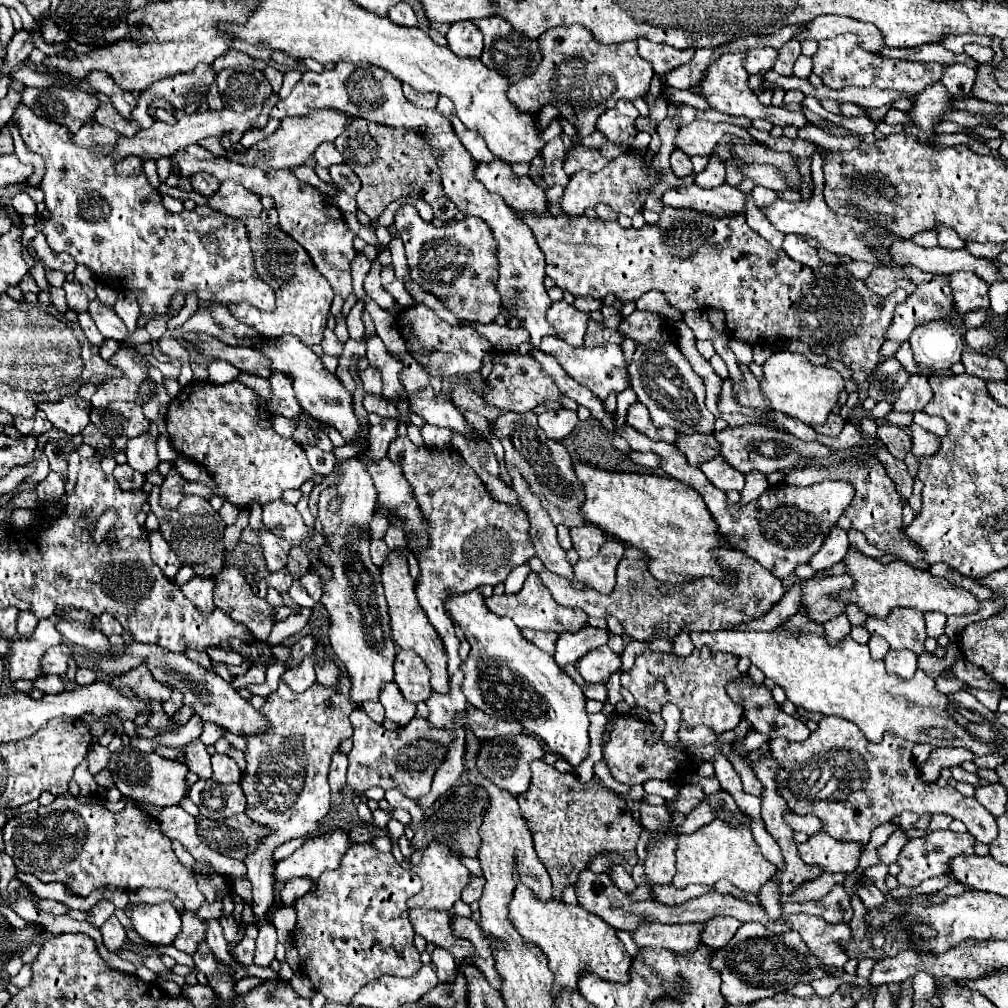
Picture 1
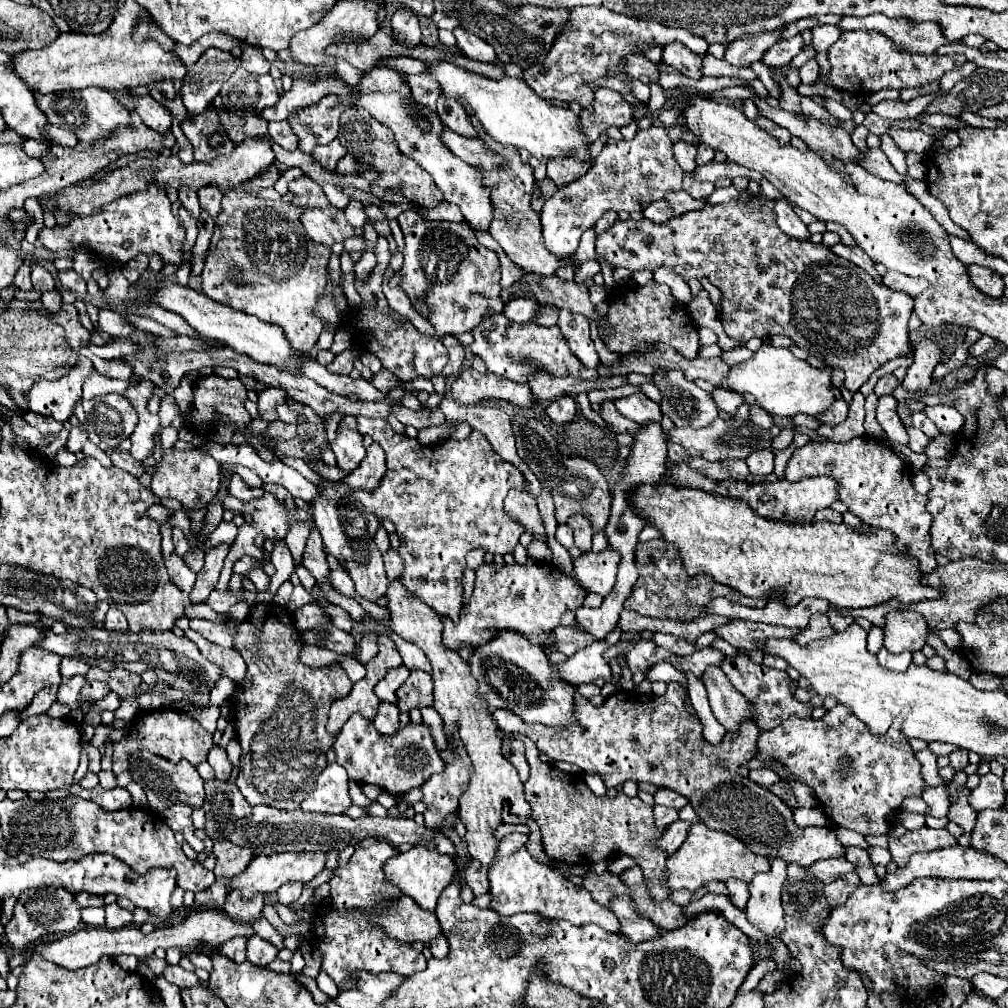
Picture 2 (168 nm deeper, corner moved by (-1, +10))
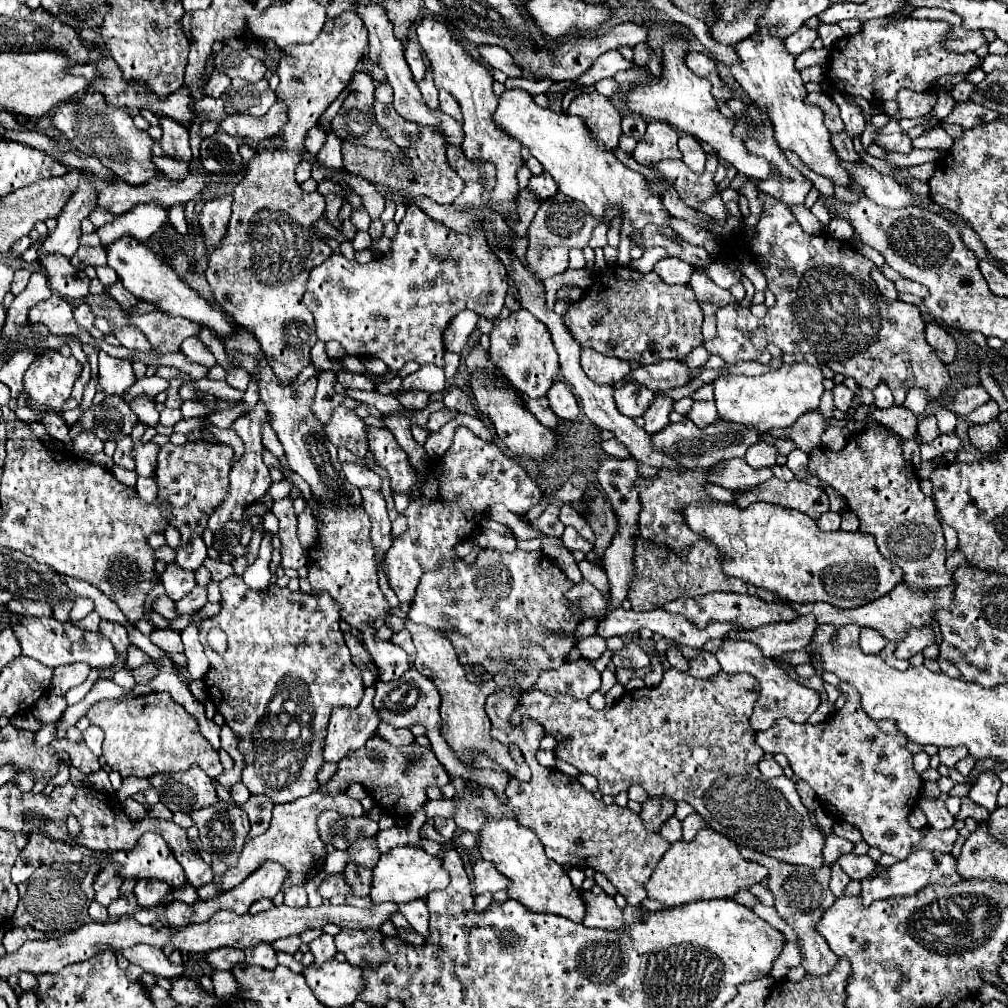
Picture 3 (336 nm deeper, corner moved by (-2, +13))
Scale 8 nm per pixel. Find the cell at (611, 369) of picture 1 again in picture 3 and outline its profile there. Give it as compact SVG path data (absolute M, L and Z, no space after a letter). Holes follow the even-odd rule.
M523 309L513 311L507 319L495 319L493 325L495 327L489 333L489 359L509 379L509 383L513 383L515 389L529 397L543 397L555 379L559 379L559 357L555 345L551 343L551 335L547 335L547 327Z

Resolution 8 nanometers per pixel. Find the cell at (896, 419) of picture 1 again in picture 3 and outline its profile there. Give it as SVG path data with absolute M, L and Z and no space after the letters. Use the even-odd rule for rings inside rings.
M979 385L979 387L969 387L969 389L959 389L957 397L951 397L947 401L947 409L953 411L955 415L969 415L983 403L987 403L991 397L989 393Z

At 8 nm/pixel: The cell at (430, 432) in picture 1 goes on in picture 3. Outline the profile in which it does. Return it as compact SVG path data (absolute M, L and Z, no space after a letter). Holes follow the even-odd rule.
M457 387L447 389L447 393L443 395L443 403L445 403L447 409L457 409L457 411L463 411L463 413L469 413L469 415L475 415L475 417L479 415L475 411L473 403L469 401L469 397L463 391L459 391Z

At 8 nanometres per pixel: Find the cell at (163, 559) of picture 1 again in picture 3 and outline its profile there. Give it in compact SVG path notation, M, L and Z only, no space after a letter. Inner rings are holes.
M167 563L165 571L161 575L161 583L163 583L169 599L179 601L195 587L195 573L183 571L181 567L175 567L175 563Z

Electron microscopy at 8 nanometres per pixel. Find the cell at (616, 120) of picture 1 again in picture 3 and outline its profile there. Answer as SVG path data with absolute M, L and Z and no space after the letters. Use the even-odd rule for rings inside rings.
M599 91L591 93L579 93L573 103L569 105L571 115L579 115L585 125L597 135L599 141L603 141L605 149L613 151L621 137L621 113L613 105L613 101Z

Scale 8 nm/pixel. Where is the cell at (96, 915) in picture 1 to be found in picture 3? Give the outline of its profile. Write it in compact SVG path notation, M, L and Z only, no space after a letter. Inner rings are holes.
M137 881L135 889L133 889L133 893L137 897L137 903L143 909L159 905L169 891L171 891L171 887L161 883L161 881Z

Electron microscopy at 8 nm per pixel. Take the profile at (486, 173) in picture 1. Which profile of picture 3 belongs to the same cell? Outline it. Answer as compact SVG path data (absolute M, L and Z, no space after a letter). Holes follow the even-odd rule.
M369 3L369 5L355 5L355 11L357 15L363 19L367 31L369 31L369 59L375 61L387 75L387 83L393 87L395 91L395 101L393 101L393 107L397 109L397 113L407 119L407 121L413 121L421 127L433 127L437 129L445 141L449 145L455 145L459 147L461 141L463 141L463 129L461 125L451 119L449 115L443 115L441 109L433 111L429 109L425 103L423 103L423 97L419 93L419 87L415 83L415 79L411 79L411 69L407 67L407 61L405 61L405 55L403 55L403 47L399 43L399 39L395 39L395 33L393 33L393 27L391 27L391 21L387 19L387 11L383 11L383 7L379 3Z

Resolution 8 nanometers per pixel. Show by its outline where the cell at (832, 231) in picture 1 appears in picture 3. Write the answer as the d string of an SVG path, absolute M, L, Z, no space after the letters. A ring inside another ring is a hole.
M831 219L829 225L827 225L827 233L833 237L833 239L839 239L839 241L849 241L853 237L853 227L845 221L845 219Z

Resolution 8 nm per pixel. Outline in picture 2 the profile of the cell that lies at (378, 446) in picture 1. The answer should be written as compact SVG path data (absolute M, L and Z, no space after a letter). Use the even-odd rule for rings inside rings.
M372 444L366 458L362 460L362 466L356 468L350 478L346 478L346 482L354 488L362 488L366 492L374 492L382 480L386 472L386 462L384 462L384 454L382 454L382 448Z

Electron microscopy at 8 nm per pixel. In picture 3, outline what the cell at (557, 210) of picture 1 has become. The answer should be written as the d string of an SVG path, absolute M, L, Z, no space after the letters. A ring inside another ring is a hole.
M523 189L519 193L519 223L511 223L513 225L511 229L517 231L519 235L525 235L527 233L527 227L529 227L529 223L533 219L533 215L539 209L539 205L541 203L535 199L535 195L531 195L529 189Z

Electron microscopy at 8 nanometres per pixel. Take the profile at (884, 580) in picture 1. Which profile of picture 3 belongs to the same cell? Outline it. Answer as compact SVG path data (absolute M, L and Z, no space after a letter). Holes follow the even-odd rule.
M691 503L691 507L683 509L683 519L691 527L691 531L705 535L707 541L715 543L719 549L719 563L727 577L743 579L745 583L751 583L755 587L773 591L777 599L789 601L789 603L815 603L815 601L827 601L841 609L855 609L861 605L867 605L885 593L889 593L897 583L901 583L903 571L895 567L889 559L883 559L883 555L877 549L877 543L873 535L855 531L833 531L825 533L819 531L817 521L803 515L801 511L785 509L771 503L753 503L751 507L737 507L735 503Z

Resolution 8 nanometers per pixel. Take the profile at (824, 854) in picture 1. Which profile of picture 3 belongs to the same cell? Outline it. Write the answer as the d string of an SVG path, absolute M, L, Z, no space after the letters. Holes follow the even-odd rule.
M671 667L663 673L657 687L625 691L617 703L603 711L593 709L585 699L571 699L569 695L547 695L538 690L523 692L521 698L531 705L519 703L511 713L511 723L519 725L523 717L541 723L545 735L553 735L557 741L555 757L571 763L581 773L593 775L603 795L615 797L619 791L627 791L631 785L639 783L651 797L687 801L711 829L741 847L765 853L783 863L817 869L823 865L825 835L811 825L809 811L803 807L793 779L765 779L759 773L758 763L764 751L755 743L755 729L749 725L757 693L759 685L747 673L729 675L721 671L711 681L703 681Z

